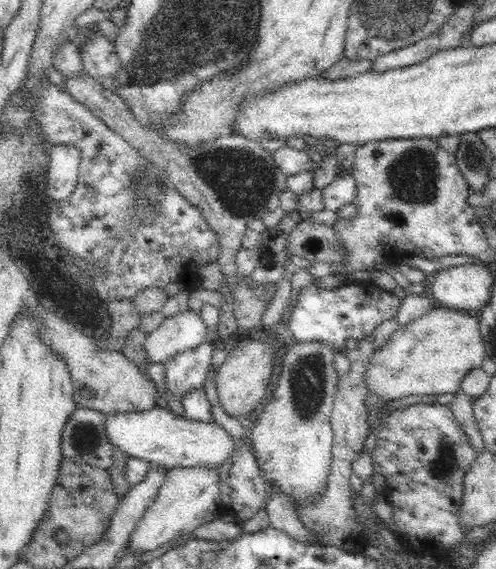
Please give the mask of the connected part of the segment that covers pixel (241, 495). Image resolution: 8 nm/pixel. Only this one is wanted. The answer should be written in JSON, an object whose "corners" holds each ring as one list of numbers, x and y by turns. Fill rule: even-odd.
{"corners":[[236,440,236,445,238,445,236,458,232,460,228,477,220,485,219,495,221,502,230,506,230,510,232,510,230,519,234,522,244,522,254,518,259,510,265,508,268,486,265,478,262,477,260,465,250,453,250,449,241,440]]}

